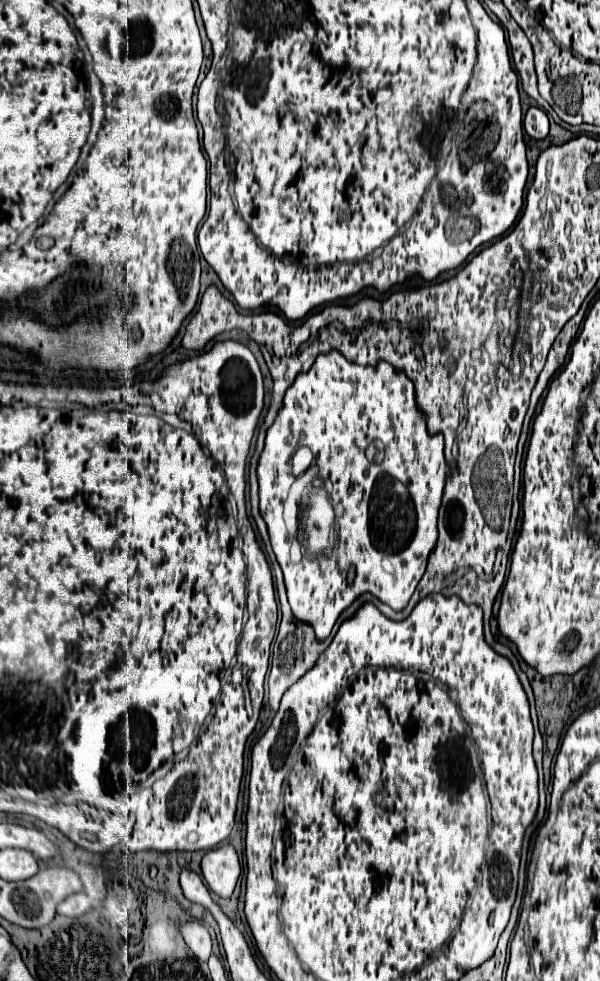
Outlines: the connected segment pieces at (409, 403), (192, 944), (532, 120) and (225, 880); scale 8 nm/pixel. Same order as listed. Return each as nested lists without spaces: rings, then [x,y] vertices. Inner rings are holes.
[[[331,350],[327,354],[319,354],[311,370],[307,374],[299,374],[287,388],[283,406],[277,412],[275,422],[267,430],[265,448],[257,462],[259,512],[267,524],[275,558],[277,562],[281,562],[291,610],[297,620],[313,626],[315,638],[319,642],[323,642],[331,634],[331,628],[337,622],[339,614],[365,592],[371,592],[375,598],[397,612],[407,606],[427,568],[427,558],[431,550],[435,550],[437,542],[437,514],[449,476],[449,462],[445,460],[443,446],[443,434],[431,436],[427,432],[427,416],[417,408],[413,382],[403,372],[397,372],[389,362],[377,362],[377,366],[359,366],[355,362],[349,362],[337,350]],[[301,434],[305,434],[303,442],[313,453],[312,464],[324,479],[333,484],[331,500],[337,508],[337,520],[349,520],[349,532],[343,534],[343,538],[341,522],[338,522],[339,543],[331,560],[291,562],[289,558],[291,536],[283,522],[283,502],[287,500],[287,492],[293,484],[291,458],[301,444]],[[371,440],[381,440],[385,446],[385,460],[381,464],[369,462],[365,458],[365,448],[371,444]]]
[[[187,920],[179,922],[179,932],[185,940],[185,944],[193,950],[193,954],[201,960],[207,960],[211,956],[211,936],[199,920]]]
[[[529,108],[523,118],[523,126],[527,134],[535,140],[541,140],[549,134],[549,118],[541,108]]]
[[[231,844],[209,850],[201,860],[201,868],[205,882],[213,892],[217,892],[221,898],[229,898],[233,894],[241,876],[241,862],[237,850]]]

